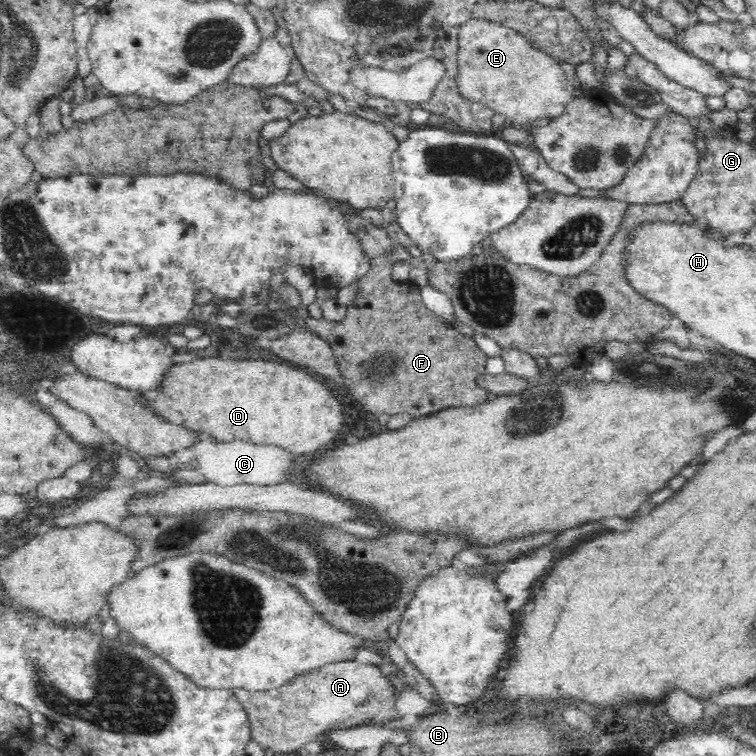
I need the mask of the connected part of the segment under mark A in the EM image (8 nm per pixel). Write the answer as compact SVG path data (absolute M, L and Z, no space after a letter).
M357 661L331 662L317 669L305 670L291 678L284 686L262 692L252 692L242 688L233 689L234 698L242 705L247 714L251 740L257 742L265 751L288 753L303 747L306 742L319 738L328 729L345 729L364 722L395 720L392 686L382 673L381 666L361 664Z

